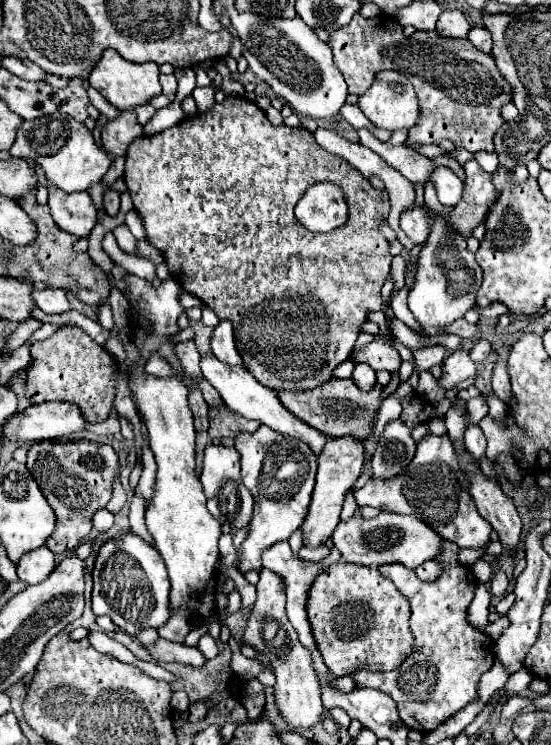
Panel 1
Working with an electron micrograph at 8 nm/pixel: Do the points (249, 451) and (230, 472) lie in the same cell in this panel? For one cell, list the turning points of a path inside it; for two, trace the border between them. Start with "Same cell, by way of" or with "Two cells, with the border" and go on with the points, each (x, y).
Two cells, with the border (234, 447), (236, 447), (240, 455), (240, 474), (242, 475), (242, 480), (255, 500), (253, 516), (248, 527)

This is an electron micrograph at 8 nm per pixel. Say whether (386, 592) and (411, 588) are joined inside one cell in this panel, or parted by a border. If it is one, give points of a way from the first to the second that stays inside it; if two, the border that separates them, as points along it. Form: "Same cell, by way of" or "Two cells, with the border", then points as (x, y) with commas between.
Two cells, with the border (414, 643), (410, 628), (410, 603), (389, 578), (380, 574), (378, 567)

